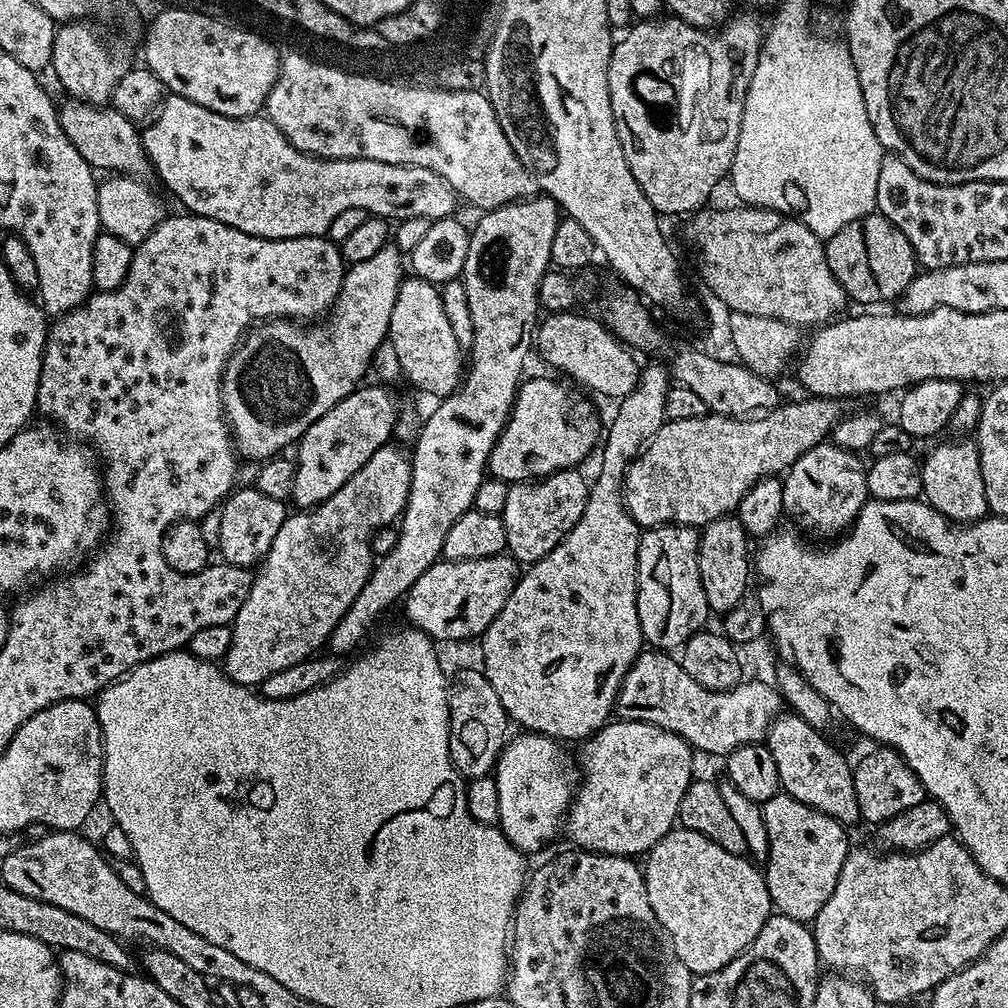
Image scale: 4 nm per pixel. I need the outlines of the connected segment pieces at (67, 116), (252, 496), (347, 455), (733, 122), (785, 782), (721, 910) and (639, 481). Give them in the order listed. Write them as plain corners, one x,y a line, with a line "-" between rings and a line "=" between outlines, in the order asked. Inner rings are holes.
71,98
65,99
65,101
58,108
59,122
63,133
70,139
71,145
78,150
78,154
82,155
83,160
91,165
94,170
106,170
105,172
112,174
116,173
140,178
145,175
144,171
151,169
151,161
145,154
143,139
139,134
135,121
126,118
122,114
118,114
115,108
111,106
82,103
81,100
=
255,486
239,488
237,487
223,501
222,507
219,509
219,512
221,511
219,559
225,564
251,569
253,566
259,565
268,555
278,530
282,530
286,504
283,500
269,498
267,494
262,494
=
357,386
349,396
342,398
342,402
326,410
326,414
322,414
322,418
318,418
318,422
314,422
295,445
296,469
290,500
296,503
297,509
315,508
326,502
326,498
338,494
338,490
342,490
342,486
346,486
346,482
370,462
374,450
393,439
398,419
395,398
384,389
387,387
364,387
=
752,10
745,11
736,21
733,19
723,29
725,32
721,36
712,36
716,34
702,28
690,26
684,20
675,18
667,18
668,20
664,20
665,18
644,18
636,22
640,24
633,23
621,35
625,36
621,40
619,37
612,45
612,57
608,67
608,89
610,90
610,106
614,114
614,126
618,130
618,142
622,142
622,154
630,166
630,174
634,174
634,182
638,182
642,194
646,194
650,206
654,206
657,213
663,214
665,217
667,217
666,215
680,216
683,212
692,214
697,210
703,209
709,203
707,200
711,198
712,191
716,188
716,183
723,176
725,179
732,171
734,154
738,146
738,134
742,126
746,94
750,90
750,78
754,78
754,66
758,66
760,47
763,46
766,35
765,29
763,27
760,29
760,20
756,17
759,15
=
781,714
768,727
766,743
778,766
780,786
788,795
806,802
814,810
851,826
860,820
858,794
854,794
853,765
828,741
823,732
816,732
805,720
795,714
-
788,715
788,716
787,716
=
679,826
673,827
671,832
667,832
662,839
652,847
651,852
647,853
646,860
648,864
643,865
644,881
646,882
646,894
650,898
650,906
654,909
654,914
658,918
658,922
664,927
664,932
672,940
674,950
678,954
678,958
686,965
693,974
703,974
706,972
717,972
722,970
722,966
726,966
738,954
742,954
754,942
754,938
758,938
758,934
762,930
762,926
768,921
768,917
773,915
772,899
768,893
768,887
764,881
764,873
751,859
744,856
735,856
726,850
722,850
722,846
718,846
714,842
710,842
710,838
706,838
702,834
698,834
689,828
=
804,398
808,400
796,400
793,404
788,402
781,403
779,408
773,408
772,411
763,414
757,414
751,418
741,418
738,416
718,416
709,414
702,418
682,418
681,420
669,420
654,434
654,438
644,445
639,456
632,461
632,464
626,470
624,475
624,505
629,514
634,518
634,522
640,525
641,529
647,530
657,527
661,524
686,524
689,526
703,526
714,522
718,518
735,513
740,507
742,498
753,488
759,480
764,480
768,476
779,477
787,473
806,450
814,446
825,443
831,437
832,428
840,421
842,415
842,406
840,400
829,400
827,398

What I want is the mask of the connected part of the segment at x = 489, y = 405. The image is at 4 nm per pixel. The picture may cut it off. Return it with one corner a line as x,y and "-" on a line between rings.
543,194
533,195
516,201
514,204
503,204
483,213
484,216
471,229
468,237
468,253
462,279
466,286
466,302
470,302
470,319
474,321
474,338
470,355
472,369
467,369
462,383
455,392
443,397
440,404
428,416
425,424
419,425
411,449
412,477
410,478
410,494
404,507
404,515
399,517
397,544
390,550
382,562
373,567
366,586
358,590
358,598
350,602
350,610
342,614
338,626
328,638
327,651
337,658
344,658
347,652
355,653
360,643
368,636
372,623
391,606
392,603
403,601
408,592
430,570
430,566
441,559
446,534
450,534
450,526
462,518
474,505
474,494
478,494
478,486
486,479
488,455
500,431
504,429
512,401
516,399
516,390
522,383
524,359
534,348
534,329
538,324
538,282
552,264
550,245
554,242
554,230
562,218
561,209
556,201

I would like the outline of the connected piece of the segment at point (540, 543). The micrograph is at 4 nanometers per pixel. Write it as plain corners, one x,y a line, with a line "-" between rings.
563,468
531,482
516,482
506,494
506,506
502,513
506,530
507,551
513,560
524,566
538,563
554,546
558,546
574,530
582,510
586,510
590,484
580,470

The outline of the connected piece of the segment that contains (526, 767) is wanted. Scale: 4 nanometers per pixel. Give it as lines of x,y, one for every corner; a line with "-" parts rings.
525,731
524,736
513,735
505,743
495,763
494,775
498,786
498,825
504,837
506,837
518,851
531,854
539,848
544,848
556,835
561,835
562,825
565,823
568,809
574,799
574,783
572,784
572,772
574,776
574,760
568,757
568,752
563,743
552,740
549,736
540,736
536,732

